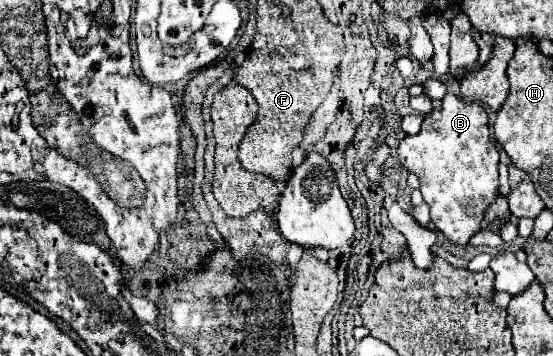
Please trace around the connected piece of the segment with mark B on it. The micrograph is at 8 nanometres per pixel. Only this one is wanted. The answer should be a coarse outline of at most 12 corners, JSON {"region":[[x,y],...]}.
{"region":[[447,92],[397,148],[465,246],[499,192],[487,112]]}

